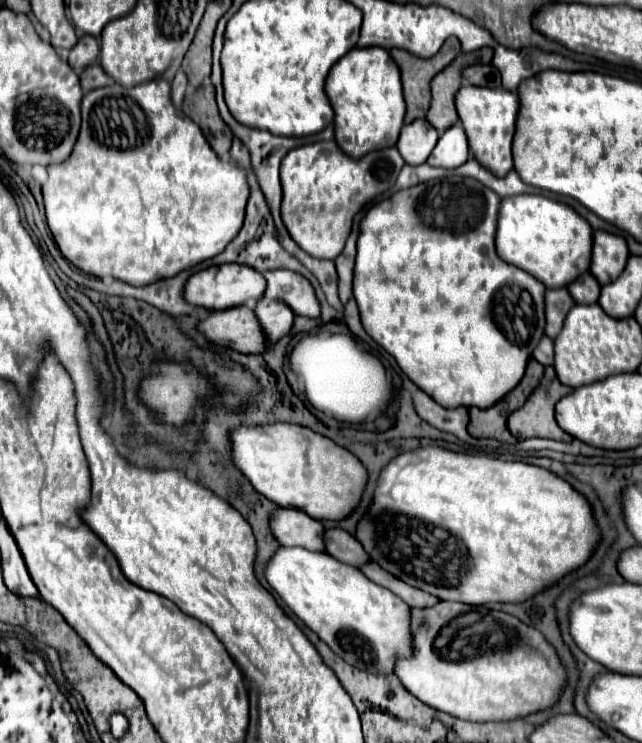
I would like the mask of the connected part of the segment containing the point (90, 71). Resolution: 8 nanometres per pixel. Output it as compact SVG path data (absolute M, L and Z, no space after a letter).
M92 63L88 65L82 75L80 75L80 83L82 83L82 89L84 93L96 89L96 87L104 87L104 85L112 85L112 79L104 73L104 69L98 65L98 63Z

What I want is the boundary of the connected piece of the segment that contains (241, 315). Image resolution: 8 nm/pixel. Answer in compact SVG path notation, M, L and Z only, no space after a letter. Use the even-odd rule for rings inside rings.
M248 305L212 311L198 323L198 331L204 333L210 343L230 347L238 353L262 353L266 349L262 329Z

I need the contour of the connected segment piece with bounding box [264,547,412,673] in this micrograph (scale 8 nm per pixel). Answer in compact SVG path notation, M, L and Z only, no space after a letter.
M280 547L264 565L264 577L268 585L280 595L280 599L292 609L292 613L304 621L336 655L344 661L368 669L372 673L392 673L392 665L398 653L410 653L412 639L408 637L408 605L392 591L372 583L360 573L360 569L340 563L328 553L308 551L304 547Z

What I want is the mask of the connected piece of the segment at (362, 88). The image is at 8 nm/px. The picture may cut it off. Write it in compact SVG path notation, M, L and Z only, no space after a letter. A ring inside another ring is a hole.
M364 47L346 53L332 69L326 81L326 93L334 107L334 137L348 157L364 157L372 149L396 145L406 103L402 95L402 75L396 61L384 47Z

